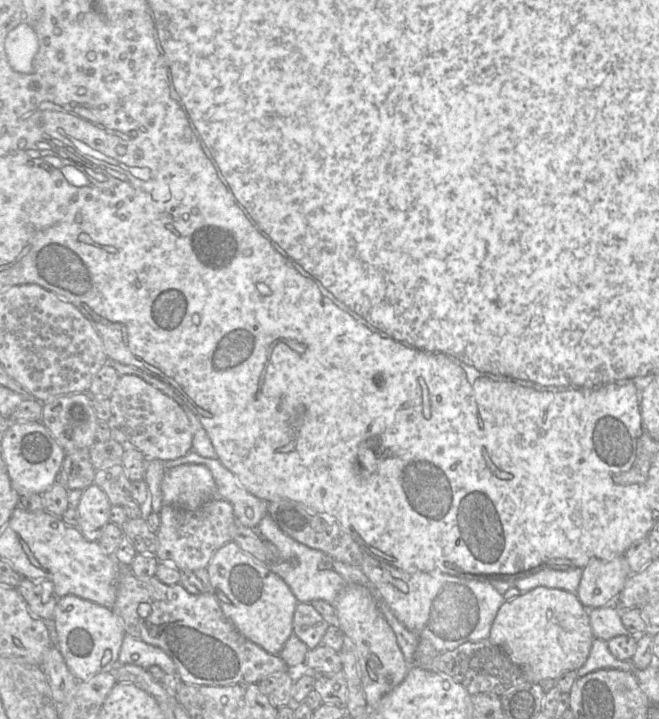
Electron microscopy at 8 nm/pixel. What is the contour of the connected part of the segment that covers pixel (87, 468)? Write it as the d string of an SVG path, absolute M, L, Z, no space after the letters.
M89 449L67 452L62 463L62 469L67 475L69 490L85 490L94 483L96 470L90 461Z

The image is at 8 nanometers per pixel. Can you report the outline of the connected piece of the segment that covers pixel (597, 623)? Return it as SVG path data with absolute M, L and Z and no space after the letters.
M612 605L588 609L590 626L595 638L608 641L619 635L630 636L621 620L621 611Z

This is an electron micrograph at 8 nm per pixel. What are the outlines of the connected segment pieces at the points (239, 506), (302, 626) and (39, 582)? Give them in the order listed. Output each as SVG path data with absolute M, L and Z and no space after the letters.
M191 450L174 460L162 461L165 470L184 464L206 466L212 473L217 495L231 503L237 521L245 527L255 529L267 513L267 501L251 494L238 477L216 458L206 458Z
M298 602L293 616L293 632L309 649L321 645L329 623L311 603Z
M22 578L17 590L35 617L53 619L59 598L55 594L52 581L49 579Z

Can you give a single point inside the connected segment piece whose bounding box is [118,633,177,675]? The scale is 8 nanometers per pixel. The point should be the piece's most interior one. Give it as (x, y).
(134, 651)

